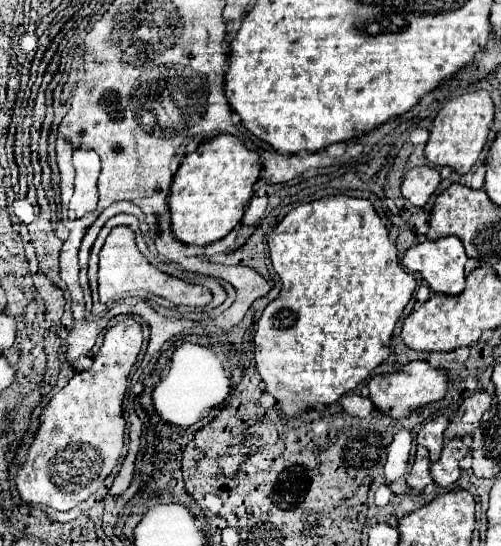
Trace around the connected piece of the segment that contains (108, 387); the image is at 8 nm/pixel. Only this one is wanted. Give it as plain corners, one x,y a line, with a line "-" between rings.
135,318
107,330
93,366
75,374
43,410
41,428
29,448
27,462
17,474
17,490
25,502
71,510
99,490
115,468
125,436
123,398
127,378
143,346
143,330

